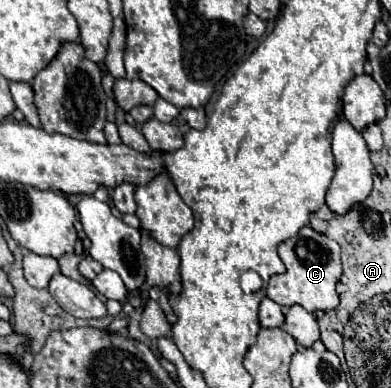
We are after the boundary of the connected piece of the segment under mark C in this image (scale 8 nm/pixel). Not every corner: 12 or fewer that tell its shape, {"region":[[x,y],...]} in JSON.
{"region":[[312,227],[278,247],[268,297],[308,313],[338,307],[340,247]]}

